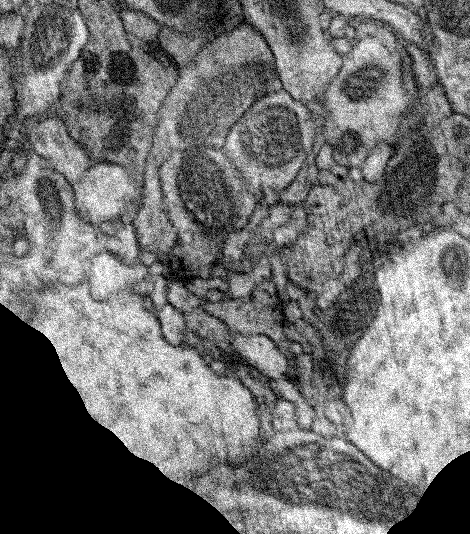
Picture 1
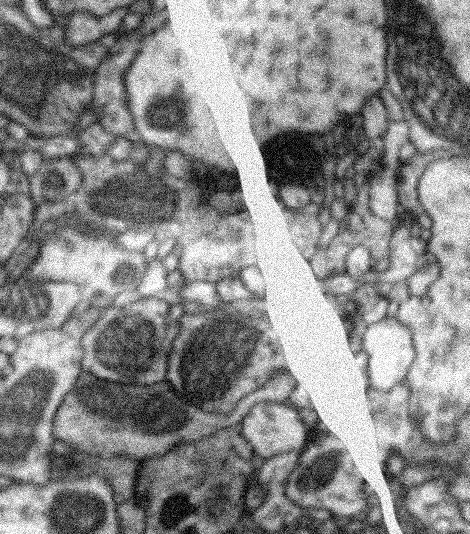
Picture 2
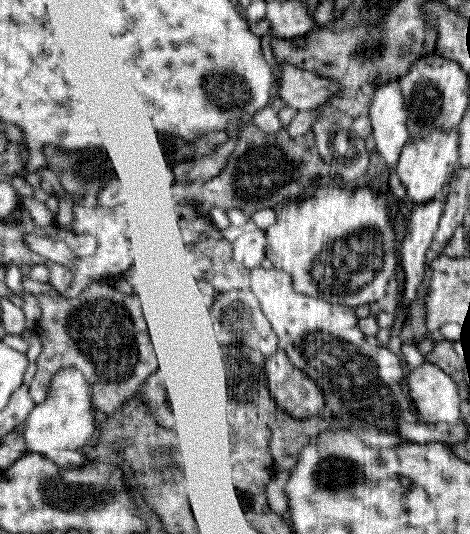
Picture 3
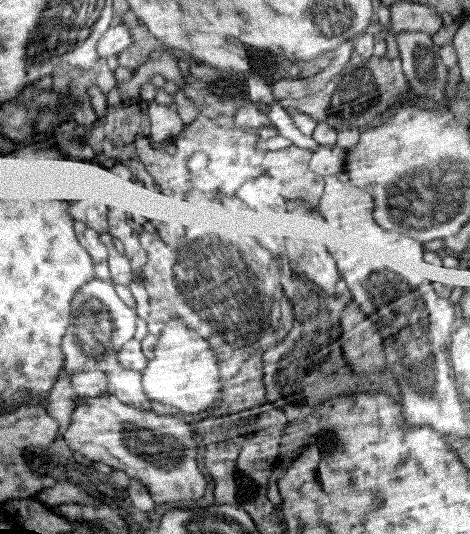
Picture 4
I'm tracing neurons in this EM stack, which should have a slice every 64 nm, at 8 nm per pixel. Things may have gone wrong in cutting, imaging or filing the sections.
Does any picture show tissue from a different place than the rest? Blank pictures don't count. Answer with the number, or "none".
none

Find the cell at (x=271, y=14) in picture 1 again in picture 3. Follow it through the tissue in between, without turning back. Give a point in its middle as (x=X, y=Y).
(x=321, y=339)

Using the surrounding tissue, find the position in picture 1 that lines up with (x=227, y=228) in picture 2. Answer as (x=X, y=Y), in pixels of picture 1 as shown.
(x=340, y=240)

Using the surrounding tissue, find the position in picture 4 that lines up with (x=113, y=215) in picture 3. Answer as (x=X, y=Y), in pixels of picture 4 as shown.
(x=237, y=136)

